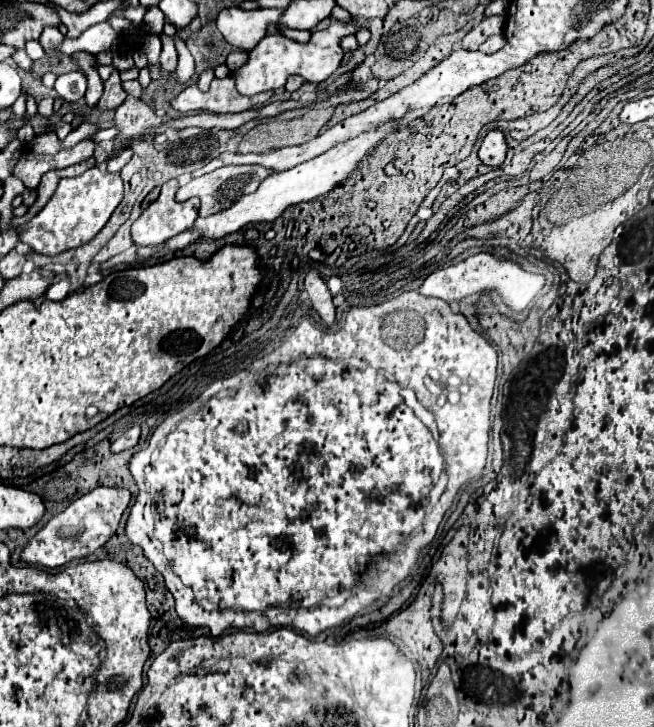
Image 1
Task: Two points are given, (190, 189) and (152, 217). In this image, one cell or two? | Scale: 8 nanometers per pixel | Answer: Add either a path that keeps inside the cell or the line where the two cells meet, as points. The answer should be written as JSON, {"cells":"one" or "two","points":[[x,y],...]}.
{"cells":"two","points":[[181,182],[180,188],[175,194],[175,200],[183,203],[191,198],[198,198],[200,200],[198,217]]}

